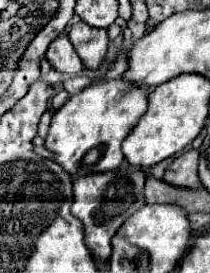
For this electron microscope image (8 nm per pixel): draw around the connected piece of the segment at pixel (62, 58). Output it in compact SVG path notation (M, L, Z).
M61 34L55 42L51 42L51 46L47 50L47 60L59 72L77 74L83 70L83 64L81 64L81 60L79 60L79 56L77 56L67 34Z

